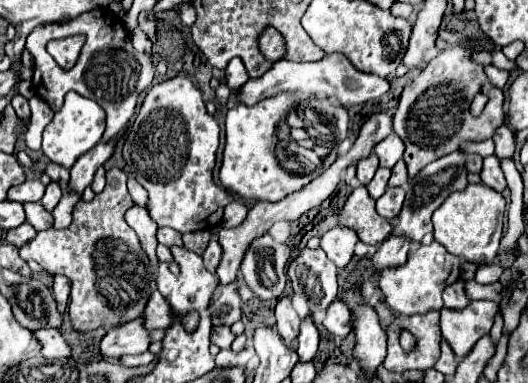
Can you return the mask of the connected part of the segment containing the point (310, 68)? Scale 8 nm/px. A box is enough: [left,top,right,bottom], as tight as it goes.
[238,54,388,106]

